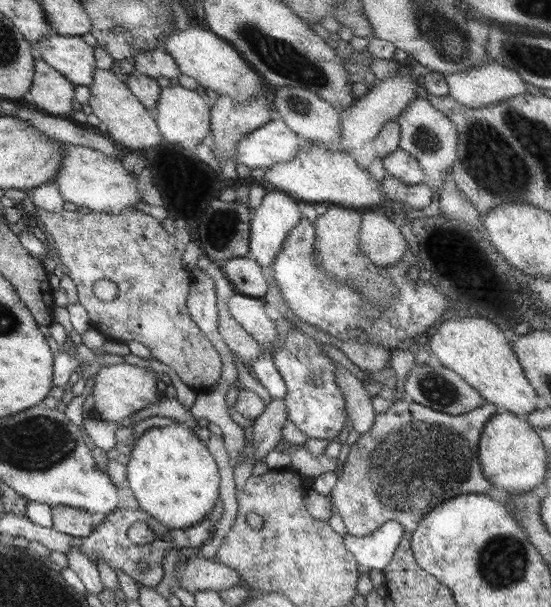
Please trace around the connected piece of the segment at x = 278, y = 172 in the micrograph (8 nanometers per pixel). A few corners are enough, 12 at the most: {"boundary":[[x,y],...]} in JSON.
{"boundary":[[301,147],[263,180],[301,204],[389,205],[353,155]]}

